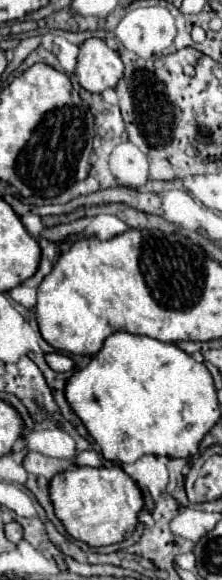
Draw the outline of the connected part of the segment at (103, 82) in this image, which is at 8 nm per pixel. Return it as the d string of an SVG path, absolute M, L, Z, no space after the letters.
M89 38L79 50L75 74L85 90L103 92L105 88L115 88L123 78L123 62L103 40Z

